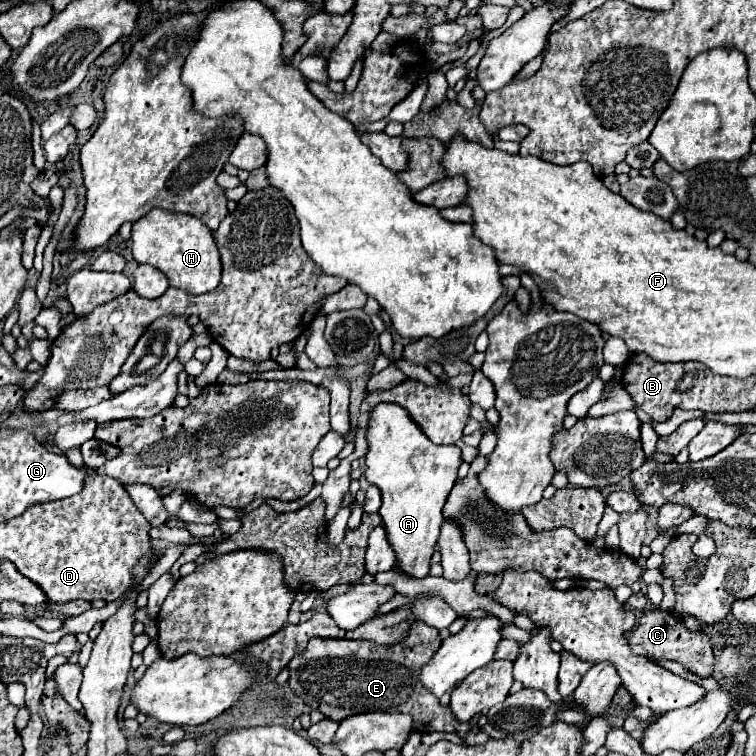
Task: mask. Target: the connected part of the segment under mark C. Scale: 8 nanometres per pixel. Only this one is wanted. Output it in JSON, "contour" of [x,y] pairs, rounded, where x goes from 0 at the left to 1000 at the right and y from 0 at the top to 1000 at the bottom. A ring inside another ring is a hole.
{"contour":[[[870,806],[854,808],[844,827],[832,836],[831,852],[836,864],[852,866],[852,869],[878,869],[902,877],[907,885],[926,896],[937,896],[944,885],[944,866],[942,866],[942,851],[934,837],[913,837],[902,827],[902,819],[894,816],[889,808],[878,811]]]}

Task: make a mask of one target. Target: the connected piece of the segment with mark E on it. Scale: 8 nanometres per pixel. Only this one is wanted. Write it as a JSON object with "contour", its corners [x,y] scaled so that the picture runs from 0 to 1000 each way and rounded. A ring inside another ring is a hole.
{"contour":[[[548,821],[540,845],[521,856],[505,856],[492,848],[410,845],[402,864],[392,866],[381,877],[381,903],[410,938],[421,938],[442,954],[487,940],[526,940],[548,948],[548,964],[553,970],[606,970],[616,985],[640,983],[646,978],[643,970],[624,970],[619,956],[603,954],[595,935],[585,935],[582,927],[556,901],[558,882],[571,872],[582,851],[585,845],[579,832],[563,827],[561,821]]]}

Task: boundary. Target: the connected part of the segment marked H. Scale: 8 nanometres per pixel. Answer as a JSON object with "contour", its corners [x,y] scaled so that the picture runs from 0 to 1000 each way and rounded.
{"contour":[[[201,276],[175,300],[175,335],[180,348],[196,348],[212,356],[222,366],[225,380],[243,382],[254,390],[275,388],[291,374],[291,335],[280,306],[254,284]]]}

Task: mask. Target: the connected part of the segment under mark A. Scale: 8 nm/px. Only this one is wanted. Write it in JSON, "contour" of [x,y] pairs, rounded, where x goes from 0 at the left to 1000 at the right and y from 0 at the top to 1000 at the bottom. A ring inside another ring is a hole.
{"contour":[[[503,533],[500,541],[492,541],[489,546],[489,565],[487,565],[487,602],[481,607],[481,631],[487,639],[497,642],[505,652],[505,671],[503,671],[503,684],[505,684],[505,697],[511,700],[513,718],[524,731],[524,747],[529,755],[540,763],[566,763],[569,758],[569,737],[574,731],[574,721],[582,708],[582,694],[585,694],[585,671],[590,665],[590,657],[595,647],[603,639],[606,628],[606,615],[611,610],[608,594],[603,589],[574,589],[561,578],[556,565],[545,560],[540,546],[529,541],[526,536],[519,533]]]}

